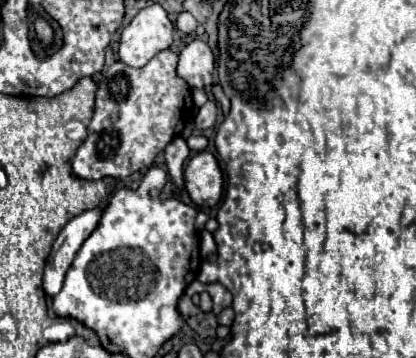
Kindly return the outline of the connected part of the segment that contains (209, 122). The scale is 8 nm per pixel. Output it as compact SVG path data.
M208 101L204 107L200 107L200 111L198 111L196 119L194 119L196 129L204 131L204 129L214 127L214 123L216 123L216 115L218 115L218 111L216 111L216 103L214 103L214 101Z

